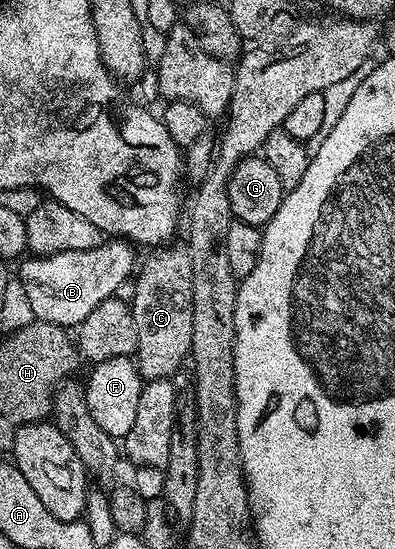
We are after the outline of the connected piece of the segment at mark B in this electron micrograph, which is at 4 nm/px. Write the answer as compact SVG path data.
M106 239L91 249L30 255L17 262L16 281L22 284L22 293L37 320L77 327L104 299L114 296L120 283L131 280L136 269L134 252L135 246L125 239Z

